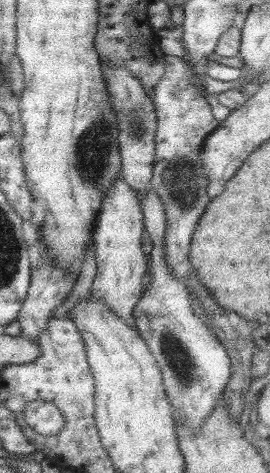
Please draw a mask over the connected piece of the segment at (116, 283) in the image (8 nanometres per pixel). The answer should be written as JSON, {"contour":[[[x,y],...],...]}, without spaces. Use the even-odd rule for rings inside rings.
{"contour":[[[118,177],[107,190],[94,218],[91,245],[95,258],[95,275],[91,282],[91,294],[113,312],[124,325],[132,327],[132,309],[143,292],[146,272],[146,255],[141,249],[143,218],[135,192]]]}

